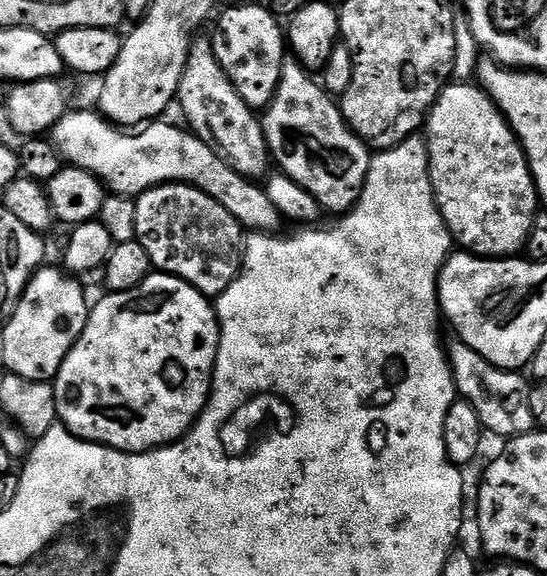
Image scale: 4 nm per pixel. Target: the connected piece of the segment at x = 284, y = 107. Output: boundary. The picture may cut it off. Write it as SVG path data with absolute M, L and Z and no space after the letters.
M286 62L284 69L281 70L277 92L264 112L261 128L265 131L265 140L269 146L272 162L276 166L278 163L281 166L278 168L284 174L303 189L307 189L307 193L311 193L311 197L315 197L315 201L319 201L319 205L326 212L348 213L353 210L361 190L365 188L365 178L369 172L371 158L370 148L366 147L363 140L345 123L341 108L335 102L334 96L330 95L300 63Z

